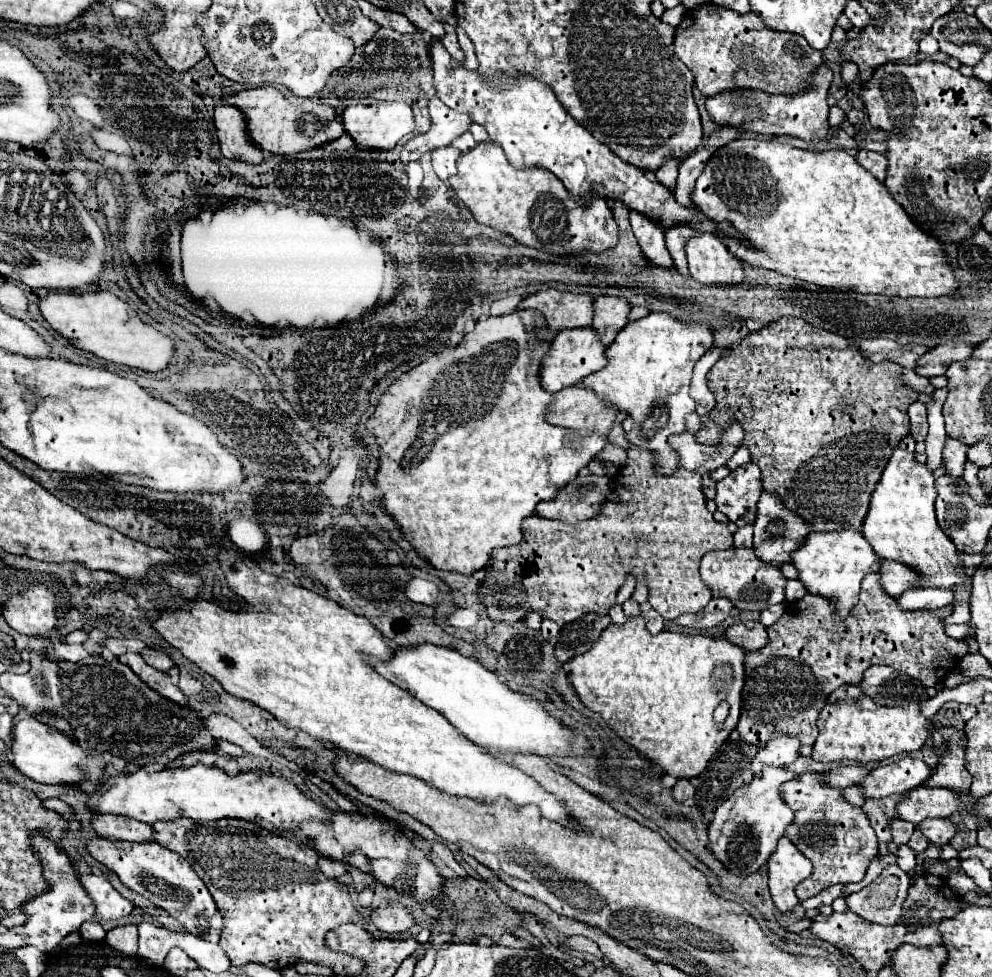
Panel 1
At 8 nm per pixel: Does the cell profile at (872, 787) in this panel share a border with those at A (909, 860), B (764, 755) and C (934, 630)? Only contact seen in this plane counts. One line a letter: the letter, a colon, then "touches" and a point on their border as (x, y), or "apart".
A: apart
B: apart
C: apart

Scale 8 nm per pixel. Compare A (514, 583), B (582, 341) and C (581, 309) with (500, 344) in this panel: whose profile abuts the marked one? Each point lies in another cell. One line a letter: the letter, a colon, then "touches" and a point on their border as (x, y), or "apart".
A: touches (514, 543)
B: touches (540, 369)
C: touches (541, 315)

